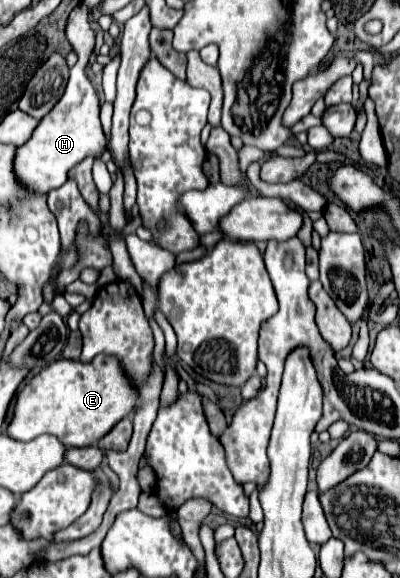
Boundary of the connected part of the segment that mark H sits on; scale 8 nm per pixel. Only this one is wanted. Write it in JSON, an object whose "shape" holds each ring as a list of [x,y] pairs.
{"shape":[[[75,64],[71,68],[71,78],[67,82],[63,98],[39,122],[37,130],[33,132],[33,138],[17,148],[17,178],[21,178],[21,182],[25,182],[25,186],[29,186],[31,190],[49,192],[53,188],[63,186],[65,174],[81,160],[85,160],[87,156],[101,156],[107,150],[107,136],[103,132],[99,112],[101,102],[93,84],[85,76],[85,64]]]}

